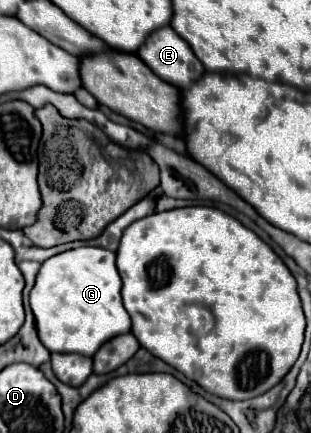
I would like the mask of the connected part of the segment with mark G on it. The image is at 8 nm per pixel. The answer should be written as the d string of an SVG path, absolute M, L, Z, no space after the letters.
M78 247L50 257L42 263L36 285L30 293L30 307L36 317L38 337L52 353L80 353L92 357L106 341L130 333L130 315L126 313L120 297L120 275L114 265L116 255L102 247Z

